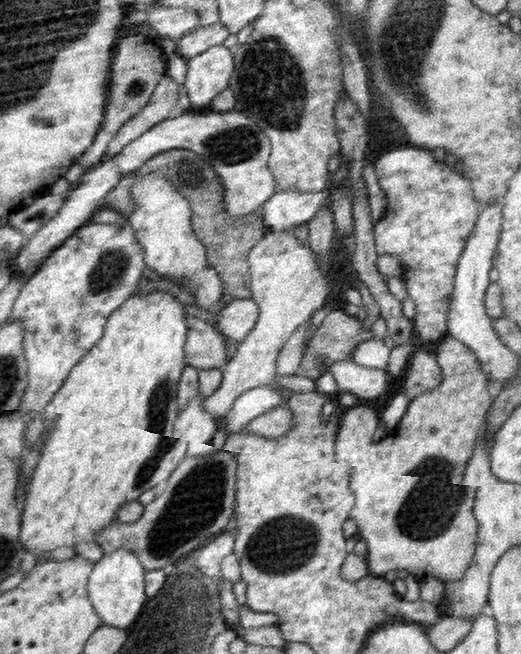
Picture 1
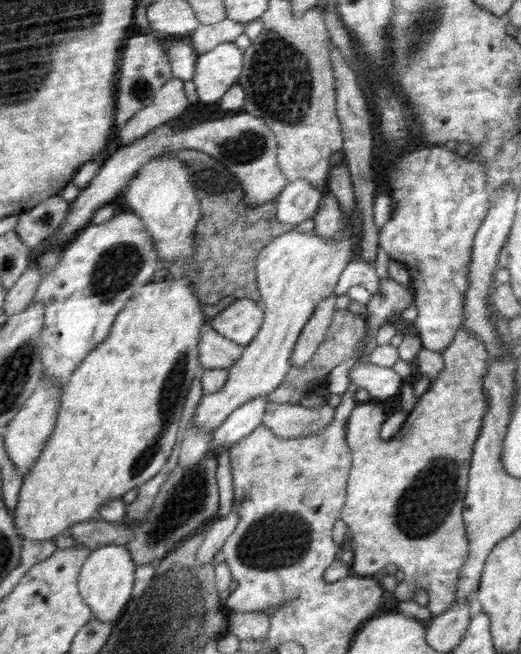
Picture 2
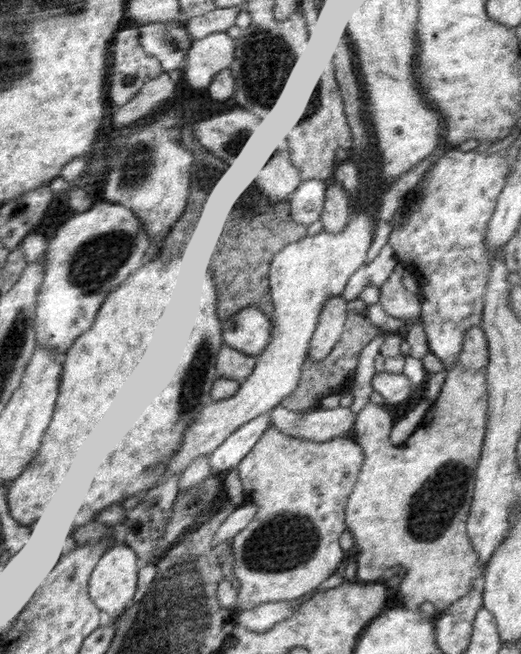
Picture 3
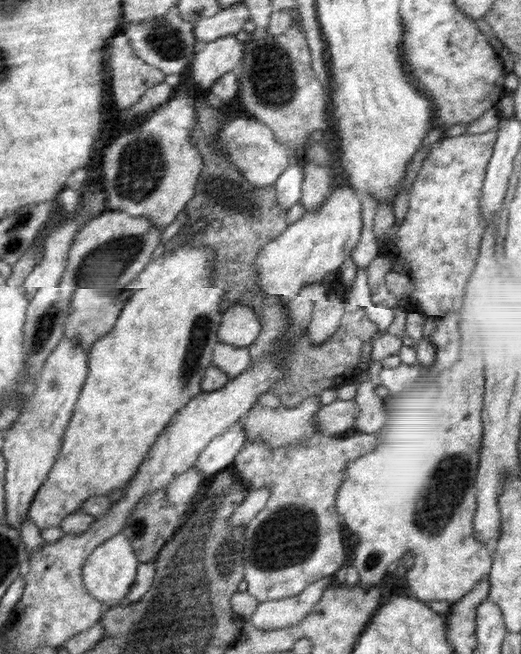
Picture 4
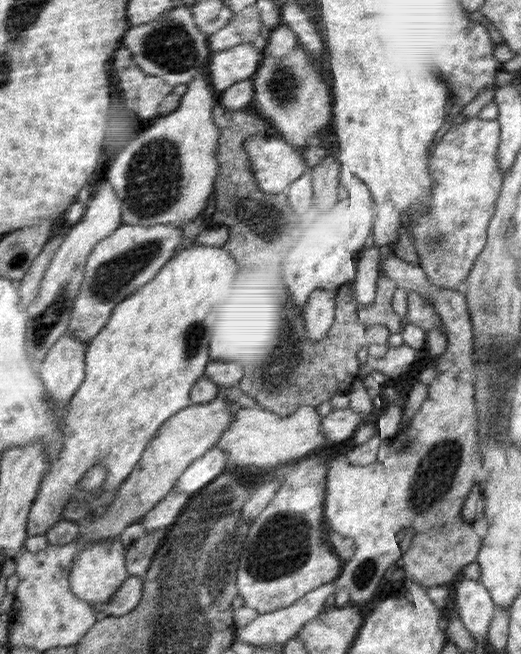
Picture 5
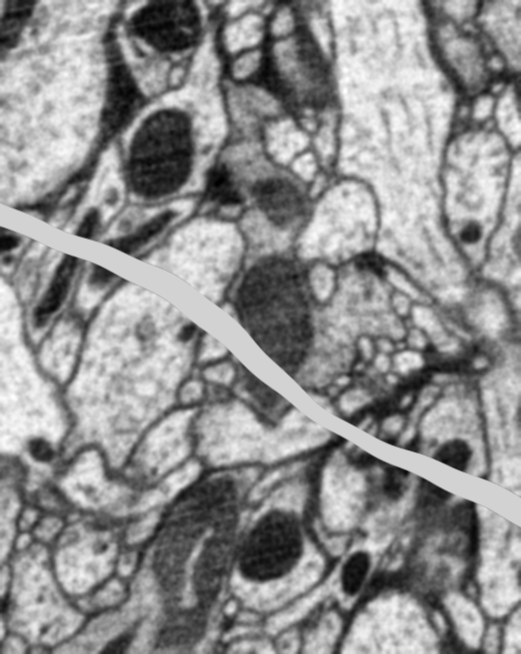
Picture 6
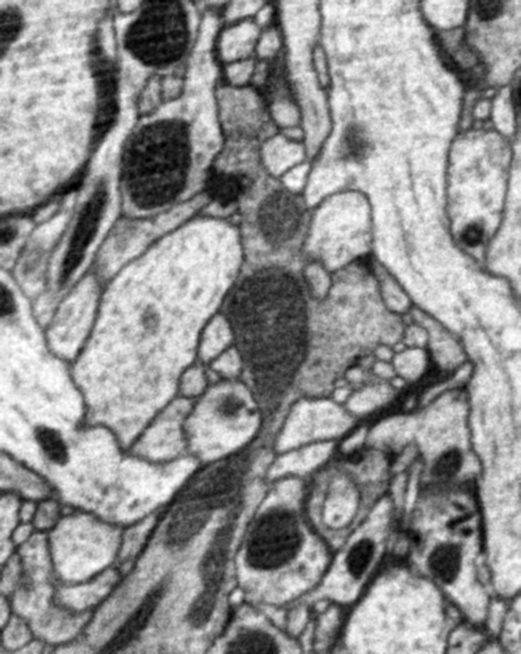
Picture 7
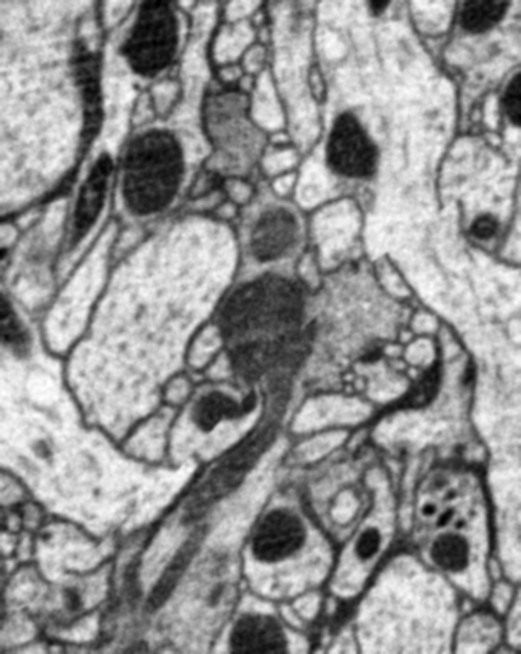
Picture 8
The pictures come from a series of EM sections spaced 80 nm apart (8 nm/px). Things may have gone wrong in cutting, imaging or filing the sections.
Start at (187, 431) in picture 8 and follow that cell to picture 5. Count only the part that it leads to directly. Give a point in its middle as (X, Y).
(257, 440)

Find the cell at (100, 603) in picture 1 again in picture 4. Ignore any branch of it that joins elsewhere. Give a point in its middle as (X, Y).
(110, 572)

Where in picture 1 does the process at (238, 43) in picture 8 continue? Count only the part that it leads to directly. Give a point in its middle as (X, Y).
(210, 73)

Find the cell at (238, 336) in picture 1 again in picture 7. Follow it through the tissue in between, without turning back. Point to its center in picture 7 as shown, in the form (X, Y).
(220, 337)

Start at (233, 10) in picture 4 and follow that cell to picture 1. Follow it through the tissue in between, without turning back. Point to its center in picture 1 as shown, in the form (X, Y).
(194, 43)

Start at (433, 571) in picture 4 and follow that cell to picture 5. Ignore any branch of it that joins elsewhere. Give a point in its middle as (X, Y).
(420, 480)

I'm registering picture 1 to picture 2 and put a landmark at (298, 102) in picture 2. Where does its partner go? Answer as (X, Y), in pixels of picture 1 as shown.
(290, 101)

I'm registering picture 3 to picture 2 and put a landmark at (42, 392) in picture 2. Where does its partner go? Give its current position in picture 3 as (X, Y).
(33, 386)

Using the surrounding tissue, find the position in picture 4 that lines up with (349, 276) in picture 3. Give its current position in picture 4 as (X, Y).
(330, 269)

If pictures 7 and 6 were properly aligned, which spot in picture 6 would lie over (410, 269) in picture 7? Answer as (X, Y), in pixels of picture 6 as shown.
(411, 267)

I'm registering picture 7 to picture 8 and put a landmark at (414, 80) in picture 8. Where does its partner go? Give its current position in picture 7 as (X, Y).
(422, 73)

